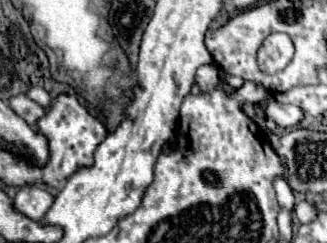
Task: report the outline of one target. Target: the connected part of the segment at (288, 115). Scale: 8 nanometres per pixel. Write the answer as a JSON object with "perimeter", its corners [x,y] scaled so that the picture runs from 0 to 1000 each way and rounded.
{"perimeter":[[[826,412],[826,420],[813,428],[807,477],[826,486],[826,494],[838,494],[838,502],[844,502],[850,519],[862,519],[862,527],[893,527],[893,519],[905,519],[905,510],[924,494],[930,461],[924,461],[911,436],[862,428],[862,420],[850,420],[850,412]]]}

